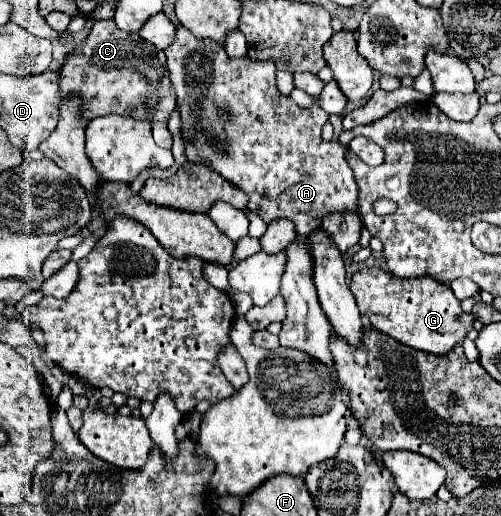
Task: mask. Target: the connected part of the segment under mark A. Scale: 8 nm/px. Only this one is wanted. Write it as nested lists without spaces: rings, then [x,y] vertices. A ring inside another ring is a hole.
[[[177,25],[177,37],[165,55],[171,83],[177,91],[187,159],[211,165],[225,179],[241,187],[249,195],[249,211],[265,223],[277,217],[291,219],[299,235],[319,229],[323,215],[331,211],[357,211],[357,183],[345,161],[345,147],[337,141],[323,141],[321,137],[327,113],[317,105],[317,99],[313,99],[311,107],[299,107],[289,95],[283,95],[275,79],[279,71],[275,61],[257,61],[249,55],[229,57],[221,45],[193,37],[183,25]],[[203,129],[209,129],[211,135],[199,137],[197,133]]]

